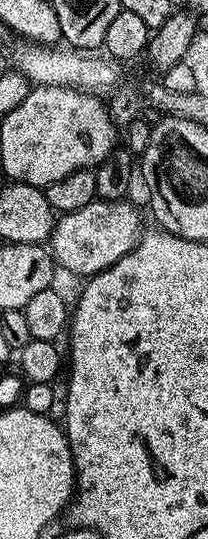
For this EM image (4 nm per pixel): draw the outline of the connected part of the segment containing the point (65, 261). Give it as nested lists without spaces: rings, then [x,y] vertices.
[[[105,199],[86,205],[77,211],[65,211],[52,229],[50,250],[55,266],[72,275],[91,277],[117,263],[130,253],[141,238],[140,215],[129,201],[111,203]]]

